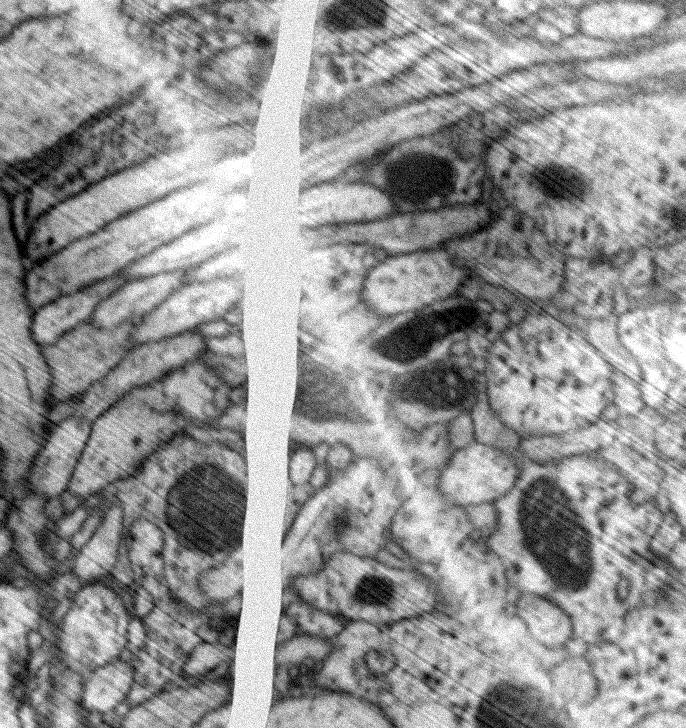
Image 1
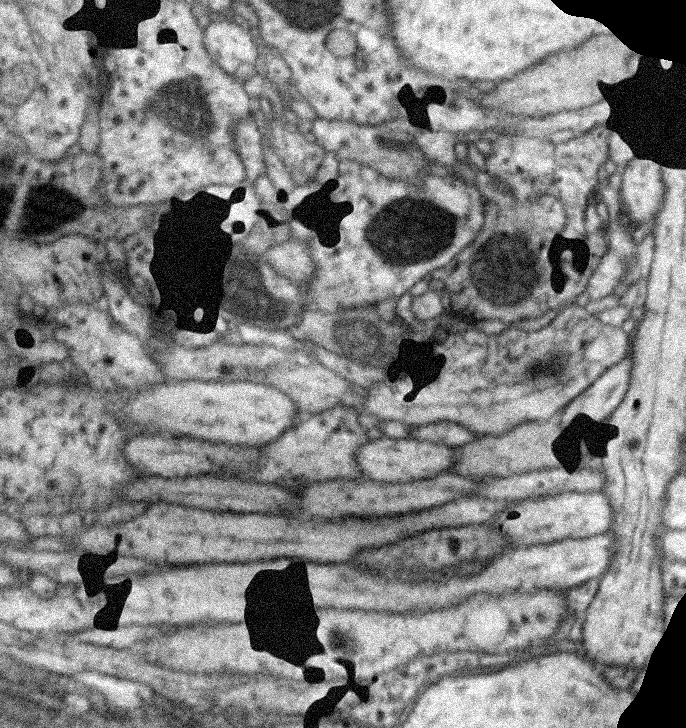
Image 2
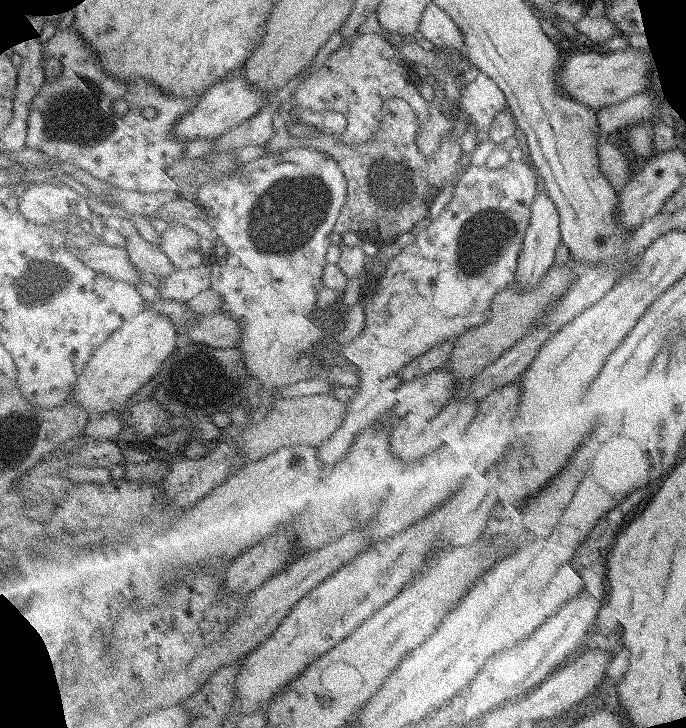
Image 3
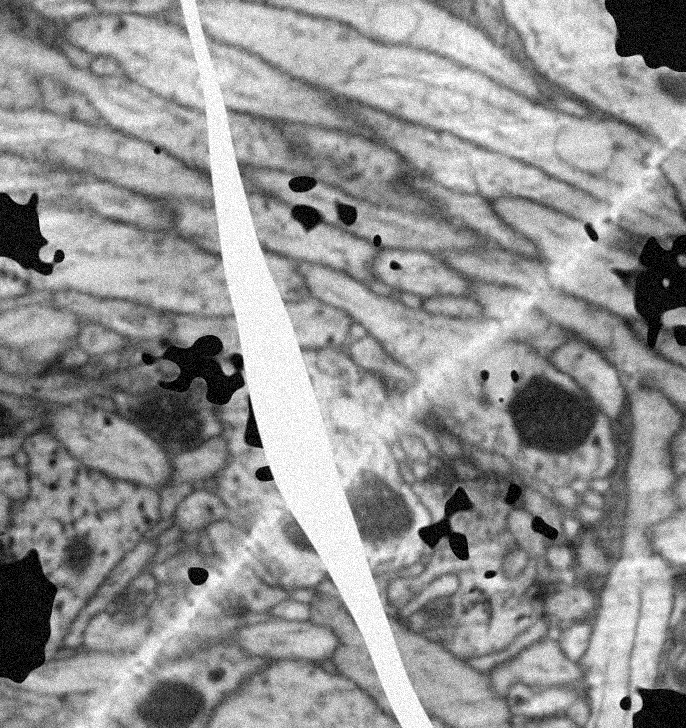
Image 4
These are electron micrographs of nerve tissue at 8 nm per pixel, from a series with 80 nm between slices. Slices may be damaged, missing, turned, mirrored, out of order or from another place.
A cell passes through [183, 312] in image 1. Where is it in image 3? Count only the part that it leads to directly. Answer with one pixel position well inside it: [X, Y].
[423, 430]

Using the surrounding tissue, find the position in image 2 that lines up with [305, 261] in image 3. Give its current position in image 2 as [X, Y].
[391, 277]

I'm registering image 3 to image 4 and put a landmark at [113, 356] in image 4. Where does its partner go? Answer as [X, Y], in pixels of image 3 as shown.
[144, 460]

